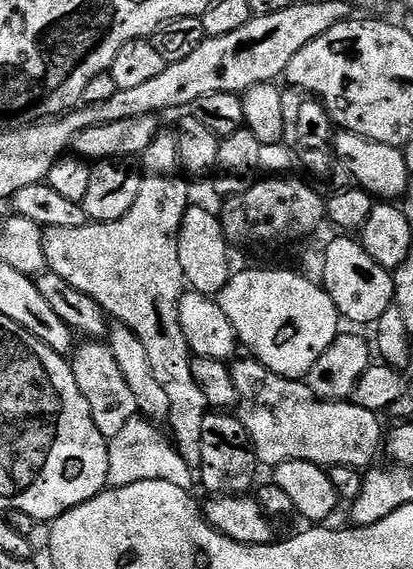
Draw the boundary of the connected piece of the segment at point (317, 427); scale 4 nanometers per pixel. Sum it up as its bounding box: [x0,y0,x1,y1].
[230,356,384,471]

